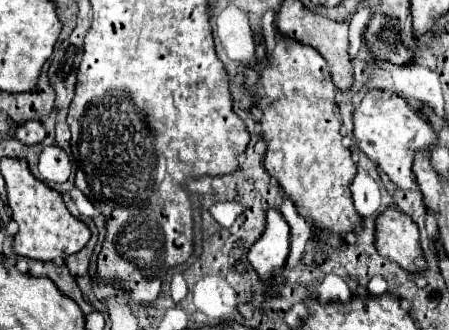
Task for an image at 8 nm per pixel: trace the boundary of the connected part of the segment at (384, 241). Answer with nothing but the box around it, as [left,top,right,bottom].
[376,207,428,273]

